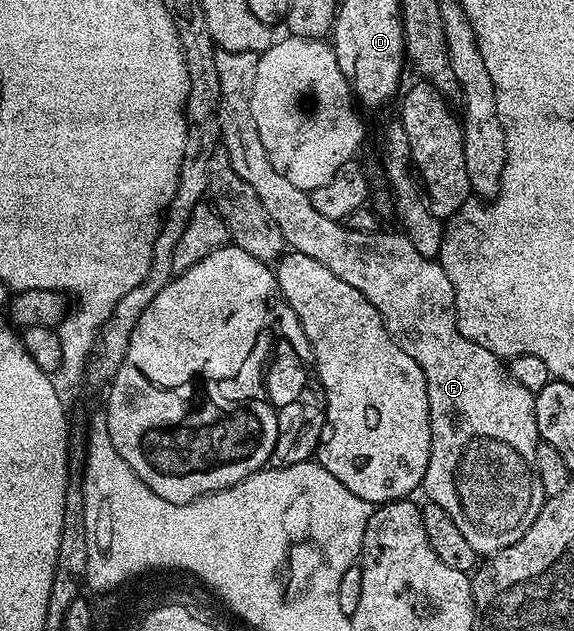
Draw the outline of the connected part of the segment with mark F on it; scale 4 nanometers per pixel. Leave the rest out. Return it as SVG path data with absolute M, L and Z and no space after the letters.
M218 52L217 55L217 70L219 71L219 115L217 116L217 122L221 124L220 144L223 146L223 149L229 152L227 163L237 172L239 179L244 179L254 189L255 195L259 195L259 203L263 203L263 207L267 207L267 215L271 215L271 219L275 219L275 224L279 226L279 231L283 231L286 246L292 252L302 253L319 263L323 263L323 267L327 267L327 271L339 275L339 279L343 279L343 283L351 283L351 287L355 287L355 291L362 293L376 307L379 315L384 319L386 327L389 328L390 335L399 343L399 347L403 347L403 351L407 351L407 355L411 355L411 359L415 359L419 363L419 367L427 379L429 426L431 427L431 451L429 452L429 462L427 463L427 471L425 472L425 480L423 482L423 493L429 496L426 498L432 504L443 507L443 511L447 511L447 515L451 515L451 519L455 519L455 527L459 527L461 534L467 538L467 543L471 543L471 547L478 555L501 553L507 547L519 543L519 539L523 539L523 535L527 535L527 531L531 531L531 525L535 523L535 519L539 519L541 509L547 500L547 494L537 470L539 438L535 421L534 390L523 387L518 381L514 381L509 376L502 358L496 357L491 351L487 351L487 347L479 347L479 343L471 343L471 339L467 339L467 335L463 335L459 331L457 326L457 308L453 302L453 284L447 275L445 265L440 260L419 255L419 251L415 251L415 247L411 244L409 238L400 232L397 232L397 234L380 231L373 234L360 234L349 229L345 223L327 219L327 215L319 215L319 211L315 211L315 207L311 207L311 199L308 192L295 187L295 183L287 183L287 179L283 179L283 175L279 175L275 171L275 167L259 139L259 131L255 128L255 118L251 116L251 87L255 87L257 59L258 54L256 53Z

